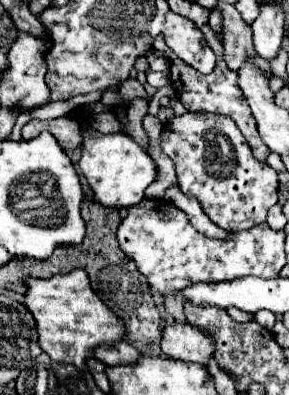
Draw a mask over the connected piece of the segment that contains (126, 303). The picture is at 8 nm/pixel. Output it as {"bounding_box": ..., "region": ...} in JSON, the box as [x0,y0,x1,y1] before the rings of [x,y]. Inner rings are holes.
{"bounding_box":[17,199,161,343],"region":[[[85,199],[81,205],[81,215],[87,225],[87,235],[85,235],[81,247],[79,245],[77,247],[59,247],[49,261],[19,257],[23,279],[19,281],[21,285],[17,291],[23,291],[23,293],[27,291],[27,287],[25,287],[27,277],[49,277],[49,275],[67,273],[67,271],[81,267],[89,273],[91,285],[97,291],[97,295],[125,321],[127,339],[131,343],[157,343],[161,339],[161,315],[155,309],[155,303],[153,303],[153,297],[151,297],[145,277],[137,271],[135,263],[117,245],[115,231],[121,223],[119,213],[121,211],[115,207],[111,209],[111,207],[97,203],[95,199]],[[109,269],[115,269],[115,271],[109,271]]]}

